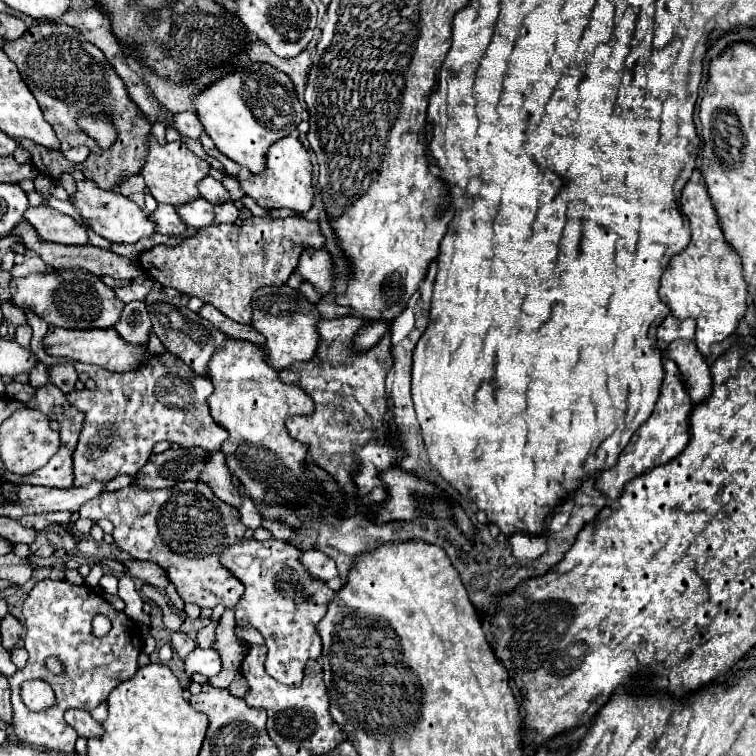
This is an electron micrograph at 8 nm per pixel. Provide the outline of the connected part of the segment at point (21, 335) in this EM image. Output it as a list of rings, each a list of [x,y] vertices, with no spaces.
[[[25,324],[16,328],[16,341],[24,348],[30,347],[32,328]]]

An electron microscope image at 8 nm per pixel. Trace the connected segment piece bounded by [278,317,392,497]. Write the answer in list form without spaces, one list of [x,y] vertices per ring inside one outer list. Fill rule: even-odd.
[[[360,317],[318,321],[316,327],[320,341],[316,355],[306,363],[296,363],[278,373],[280,381],[298,383],[314,401],[312,415],[294,415],[286,419],[288,435],[308,447],[310,461],[328,471],[348,497],[352,497],[356,491],[352,483],[352,471],[358,467],[354,445],[364,445],[370,439],[384,441],[388,429],[384,423],[384,413],[388,409],[384,381],[386,373],[392,369],[390,333],[386,333],[370,351],[354,353],[350,349],[352,339],[364,325],[364,319]]]

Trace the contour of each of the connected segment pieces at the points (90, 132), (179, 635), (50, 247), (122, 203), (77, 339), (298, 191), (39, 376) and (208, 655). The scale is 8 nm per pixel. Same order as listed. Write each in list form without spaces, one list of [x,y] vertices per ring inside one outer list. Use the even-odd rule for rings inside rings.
[[[108,113],[78,117],[76,123],[82,133],[86,133],[88,137],[92,137],[98,143],[98,147],[102,151],[112,147],[112,143],[116,141],[116,129],[112,127],[112,119],[108,119]]]
[[[176,631],[176,633],[170,635],[170,645],[172,645],[174,653],[180,655],[180,659],[184,659],[196,647],[196,643],[182,631]]]
[[[26,221],[18,223],[16,229],[12,231],[14,237],[20,239],[20,243],[34,251],[48,267],[52,269],[58,269],[58,271],[64,271],[64,269],[86,269],[88,273],[96,275],[96,277],[114,277],[114,279],[136,279],[138,273],[140,273],[140,265],[138,261],[134,259],[126,259],[126,257],[120,257],[116,253],[110,253],[106,249],[98,249],[98,247],[92,247],[92,245],[82,245],[82,247],[72,247],[72,245],[58,245],[58,243],[46,243],[44,239],[40,239],[36,235],[36,231],[32,231],[32,225],[28,225]]]
[[[84,179],[84,181],[76,181],[76,193],[70,199],[74,209],[78,211],[78,215],[82,217],[82,223],[86,227],[90,227],[94,233],[98,233],[100,237],[108,239],[110,243],[136,243],[142,237],[150,237],[154,235],[154,227],[152,221],[148,219],[146,213],[142,213],[142,209],[130,201],[124,195],[112,193],[112,191],[104,191],[100,187],[96,187],[96,183]]]
[[[56,327],[52,333],[46,333],[42,339],[42,345],[48,355],[52,357],[68,357],[80,363],[90,363],[104,367],[108,371],[132,371],[140,367],[144,361],[150,359],[148,347],[132,347],[130,343],[124,343],[120,335],[116,335],[114,329],[60,329]]]
[[[284,137],[268,147],[266,153],[266,171],[260,175],[248,175],[246,179],[238,177],[240,189],[252,197],[264,209],[292,209],[296,213],[306,213],[312,207],[314,189],[312,189],[312,163],[308,151],[296,137]]]
[[[38,361],[37,365],[29,374],[29,383],[32,385],[32,387],[39,388],[48,384],[48,371],[44,366],[45,364],[43,364],[41,361]]]
[[[196,647],[186,659],[184,659],[184,673],[186,677],[192,677],[194,673],[202,673],[206,677],[218,675],[222,669],[220,655],[214,649],[202,649]]]

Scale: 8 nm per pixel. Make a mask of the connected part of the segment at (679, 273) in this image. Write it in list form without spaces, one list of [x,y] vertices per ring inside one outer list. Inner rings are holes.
[[[686,183],[680,197],[680,209],[690,223],[692,239],[688,247],[676,253],[668,263],[660,279],[660,299],[670,307],[676,319],[696,321],[696,347],[702,355],[708,355],[710,345],[724,341],[744,317],[748,307],[748,285],[742,275],[740,257],[728,247],[722,235],[704,183]]]

